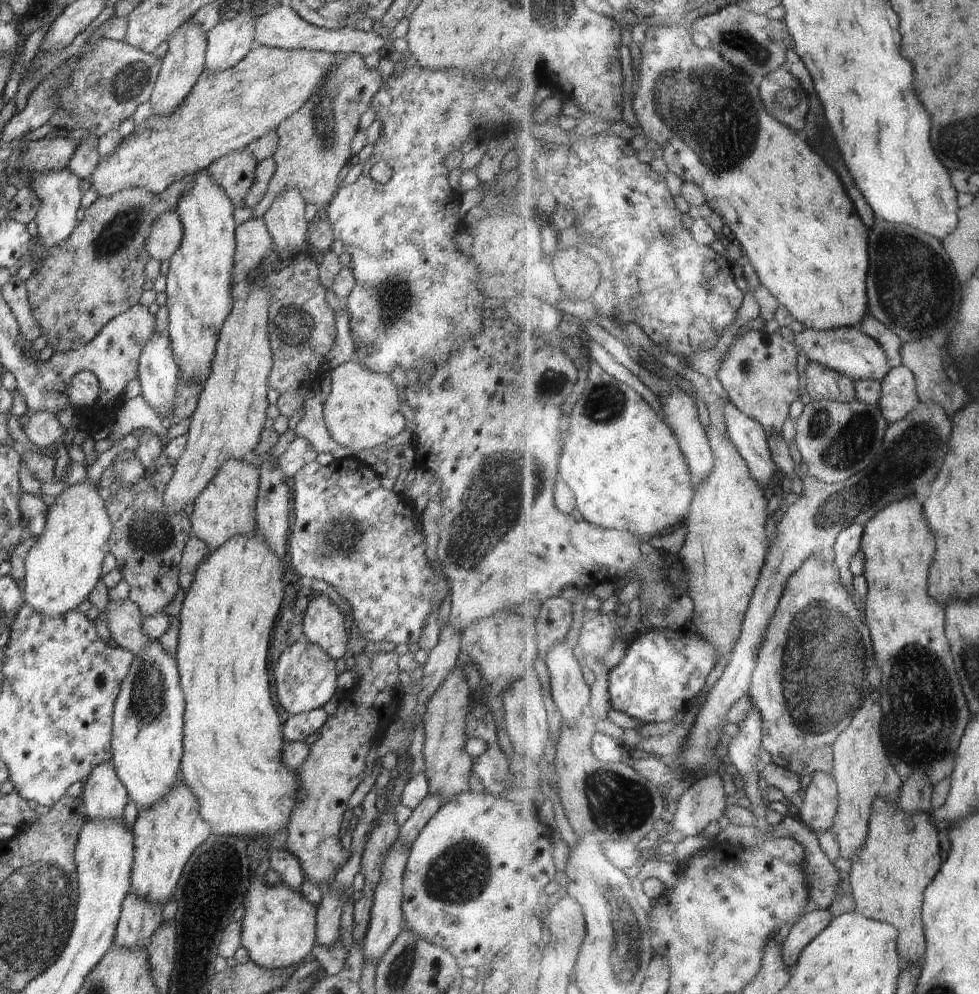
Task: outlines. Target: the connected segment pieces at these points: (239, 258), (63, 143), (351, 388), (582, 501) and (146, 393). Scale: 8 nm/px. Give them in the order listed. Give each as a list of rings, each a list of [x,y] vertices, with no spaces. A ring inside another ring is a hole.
[[[252,218],[236,228],[236,252],[232,287],[240,284],[251,270],[258,269],[264,260],[275,255],[274,240],[264,218]]]
[[[47,137],[30,141],[26,152],[18,160],[18,168],[32,174],[44,173],[46,170],[62,170],[68,166],[72,154],[76,152],[78,141],[72,138]]]
[[[354,360],[330,371],[332,384],[330,394],[323,399],[324,420],[330,436],[343,447],[345,453],[362,457],[405,430],[409,415],[391,376],[374,374]]]
[[[598,362],[589,364],[588,370],[590,380],[574,410],[572,436],[566,440],[566,452],[560,462],[564,480],[576,490],[580,512],[592,524],[632,530],[642,538],[661,537],[675,532],[678,528],[676,524],[688,518],[696,496],[691,467],[683,448],[680,448],[676,432],[664,415],[656,412],[640,392],[610,376]]]
[[[156,331],[140,356],[138,379],[142,385],[141,396],[160,418],[172,416],[176,408],[178,374],[168,333]]]

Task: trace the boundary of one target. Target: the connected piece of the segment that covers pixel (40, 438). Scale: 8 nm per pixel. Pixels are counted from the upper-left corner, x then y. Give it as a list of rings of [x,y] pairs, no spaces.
[[[40,412],[34,414],[32,418],[28,418],[23,432],[26,438],[40,449],[56,448],[57,442],[62,441],[66,434],[66,430],[58,422],[57,416],[48,412]]]

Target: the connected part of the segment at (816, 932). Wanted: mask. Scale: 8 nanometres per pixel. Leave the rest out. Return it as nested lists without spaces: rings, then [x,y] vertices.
[[[812,907],[804,918],[795,923],[787,941],[784,942],[784,958],[787,960],[788,966],[792,966],[793,969],[799,966],[804,950],[832,925],[834,918],[832,910],[820,910]]]

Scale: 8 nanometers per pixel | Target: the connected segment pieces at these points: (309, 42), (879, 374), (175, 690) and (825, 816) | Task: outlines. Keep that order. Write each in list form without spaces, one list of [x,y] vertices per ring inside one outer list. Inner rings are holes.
[[[284,2],[274,10],[270,10],[254,20],[254,38],[257,46],[277,47],[280,49],[316,50],[328,53],[350,54],[357,53],[363,58],[374,51],[385,53],[390,49],[391,41],[376,32],[362,32],[354,26],[347,25],[340,30],[326,30],[312,26],[305,22],[294,10],[291,10]]]
[[[844,326],[838,330],[822,332],[822,330],[806,329],[796,335],[795,343],[809,362],[818,362],[831,367],[840,373],[850,376],[856,382],[860,380],[884,381],[893,370],[886,350],[870,335],[858,328]]]
[[[158,641],[144,646],[146,650],[134,656],[134,662],[128,670],[120,686],[120,694],[113,710],[113,732],[111,740],[112,760],[116,774],[130,800],[138,810],[146,810],[156,806],[166,794],[172,794],[178,782],[182,782],[180,764],[184,754],[184,722],[182,716],[185,710],[183,693],[180,688],[178,668],[173,656],[168,656]]]
[[[817,773],[804,795],[799,817],[819,835],[831,832],[840,809],[839,783],[834,774]]]

